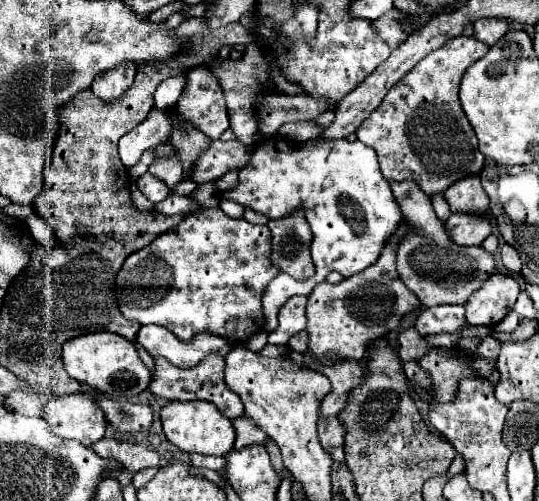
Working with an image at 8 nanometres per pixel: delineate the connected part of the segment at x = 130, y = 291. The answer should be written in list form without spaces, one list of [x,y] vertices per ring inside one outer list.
[[[222,209],[186,215],[150,247],[132,253],[116,275],[116,295],[126,319],[162,325],[178,339],[198,331],[226,335],[238,345],[264,329],[262,293],[280,271],[270,267],[270,231],[244,219],[230,219]]]

